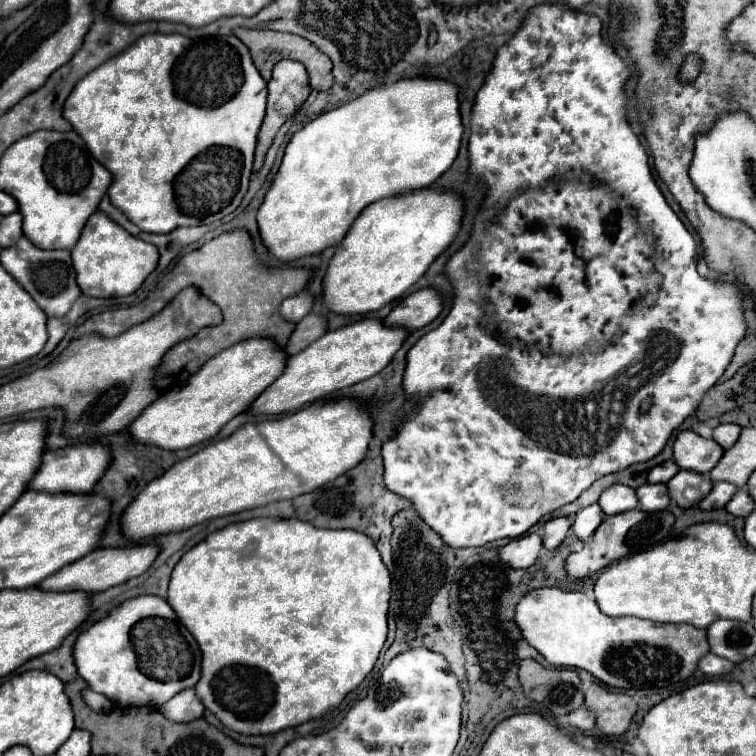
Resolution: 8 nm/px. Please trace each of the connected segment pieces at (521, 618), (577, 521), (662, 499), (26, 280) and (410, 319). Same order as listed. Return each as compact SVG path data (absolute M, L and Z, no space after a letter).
M539 588L531 590L515 608L515 622L521 628L525 640L545 656L553 666L573 666L587 670L597 680L605 682L611 688L667 688L679 682L685 682L701 656L709 654L709 642L705 630L699 630L691 624L655 624L643 618L611 618L601 612L595 598L587 594L565 592L559 588Z
M599 504L587 506L585 510L575 514L575 518L573 518L573 534L577 538L581 538L581 540L587 538L587 536L593 536L593 532L599 528L603 518L605 518L605 514L601 512Z
M643 484L639 488L639 502L641 510L645 512L659 512L669 506L669 492L665 484Z
M23 236L15 246L1 250L1 264L33 296L47 318L63 318L71 310L73 302L81 296L75 282L75 272L71 268L69 250L41 250Z
M423 288L399 302L391 310L391 314L385 318L385 324L389 326L405 326L409 330L417 330L433 322L443 310L441 294L433 288Z

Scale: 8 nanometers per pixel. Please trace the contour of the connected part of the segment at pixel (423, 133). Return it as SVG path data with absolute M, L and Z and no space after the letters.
M431 76L401 78L391 84L369 88L359 98L323 112L305 128L295 132L285 148L283 164L275 174L273 186L259 208L261 238L269 252L281 262L315 254L327 246L339 244L359 212L371 202L431 186L451 168L463 138L457 94L457 84L449 80Z

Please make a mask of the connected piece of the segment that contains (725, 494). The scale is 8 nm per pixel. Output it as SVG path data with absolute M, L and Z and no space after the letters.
M715 482L713 490L699 502L701 510L715 510L715 508L725 508L725 504L735 496L737 488L729 482Z

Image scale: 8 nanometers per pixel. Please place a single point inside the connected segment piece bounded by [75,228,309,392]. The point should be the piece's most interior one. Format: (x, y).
(226, 269)

